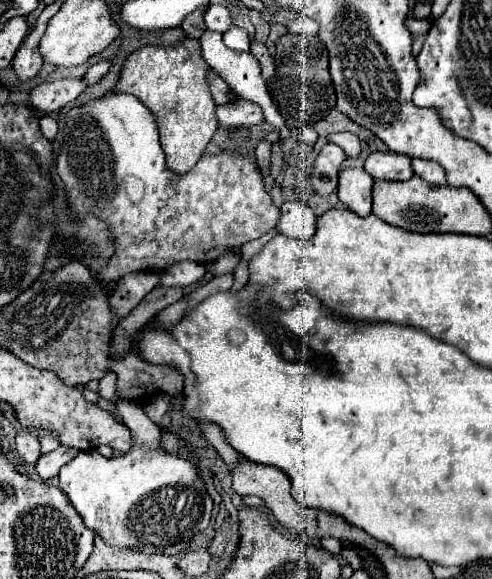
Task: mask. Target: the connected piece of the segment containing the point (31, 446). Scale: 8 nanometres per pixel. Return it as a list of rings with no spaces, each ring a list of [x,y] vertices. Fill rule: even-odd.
[[[18,432],[16,434],[16,450],[28,464],[36,464],[40,458],[40,444],[32,432]]]

